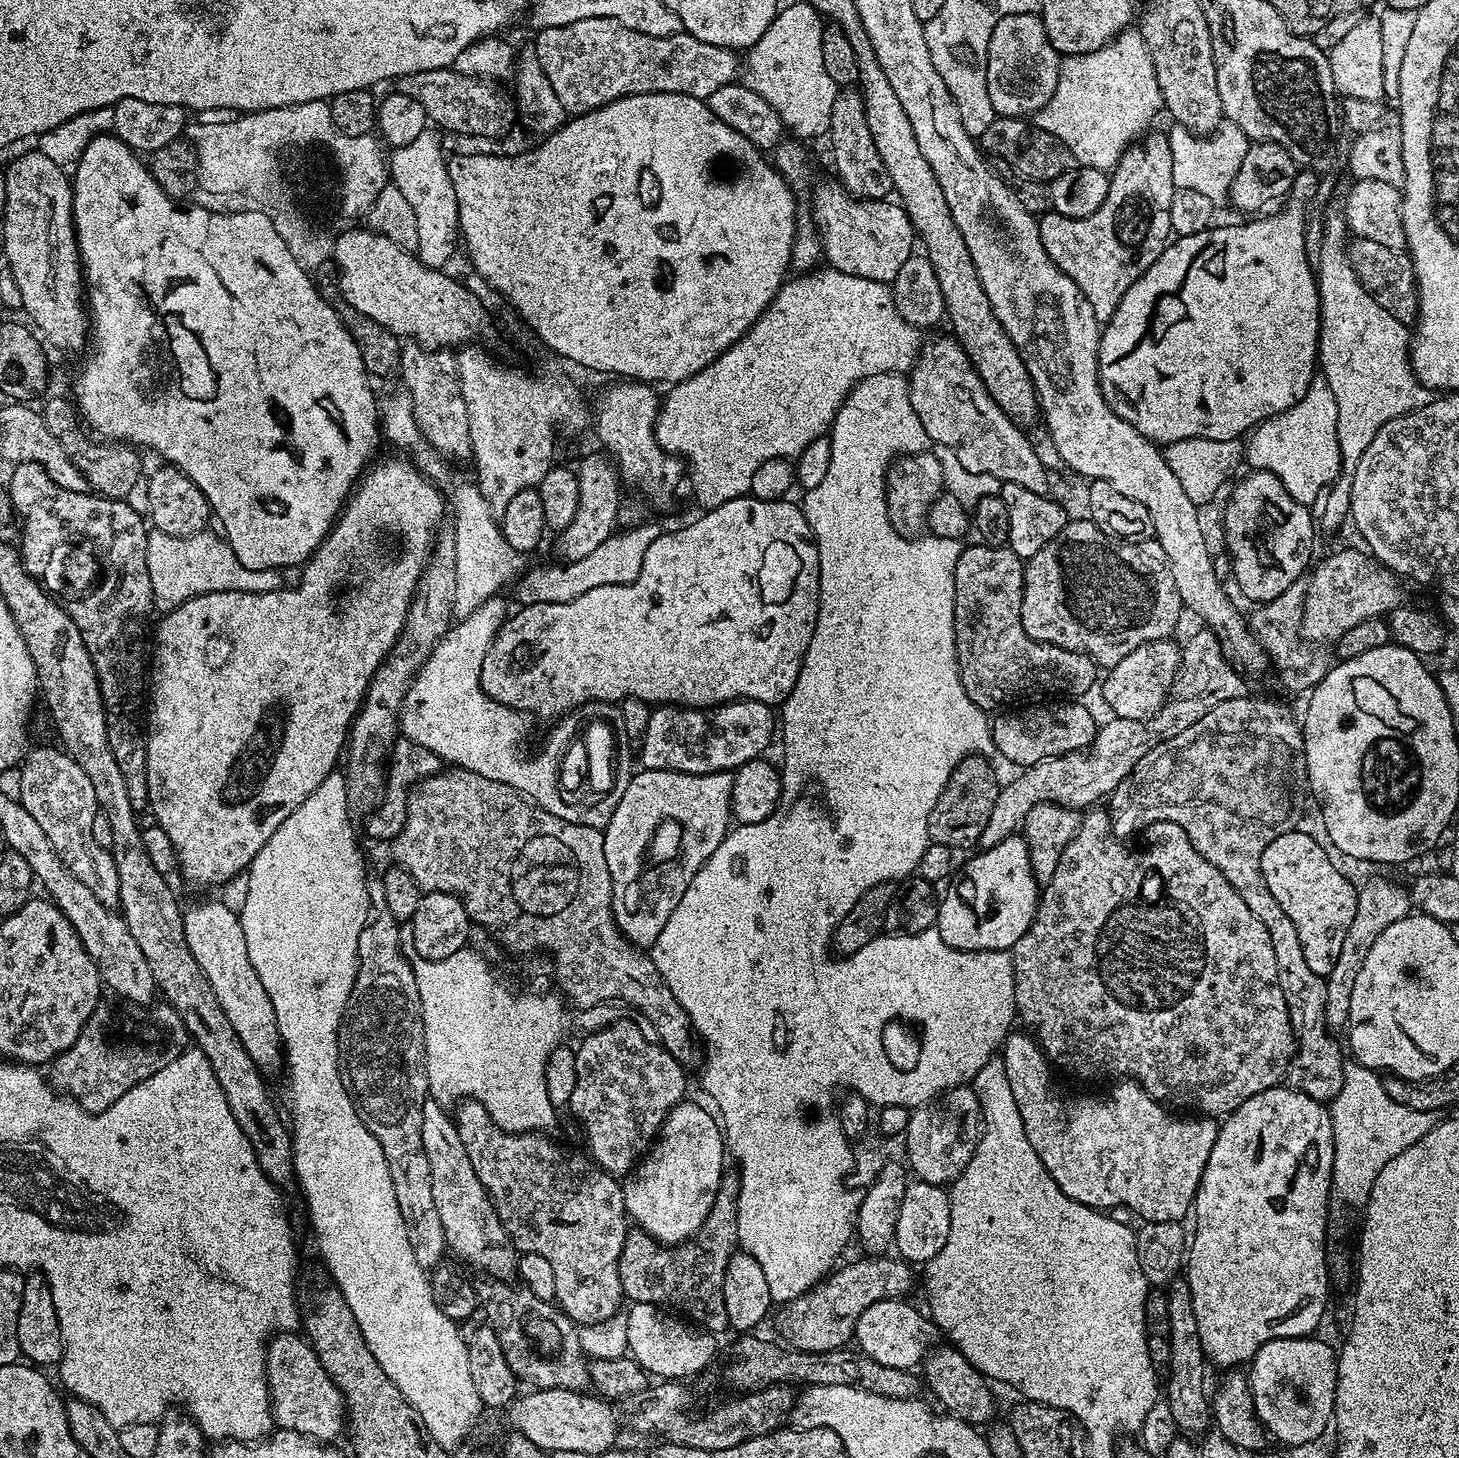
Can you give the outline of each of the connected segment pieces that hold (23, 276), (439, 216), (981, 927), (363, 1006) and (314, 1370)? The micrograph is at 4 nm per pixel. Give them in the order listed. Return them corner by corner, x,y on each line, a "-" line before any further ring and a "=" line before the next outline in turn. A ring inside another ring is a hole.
40,151
24,152
3,173
6,178
4,212
4,261
14,274
22,294
23,315
49,345
64,352
85,347
90,332
90,316
86,311
86,285
80,267
80,251
76,245
76,227
72,224
72,181
63,167
55,165
=
426,130
406,146
395,149
390,156
390,180
414,206
414,218
418,220
418,242
414,249
418,259
427,268
447,269
452,255
458,248
458,198
454,198
454,186
450,182
446,151
440,145
437,133
=
1013,834
977,853
977,856
972,856
965,862
960,873
957,871
951,877
952,885
939,901
934,927
940,932
944,942
960,951
1009,951
1018,942
1018,938
1026,934
1036,917
1038,885
1030,866
1028,844
1023,835
=
376,878
369,883
368,899
370,901
371,916
368,925
358,934
358,950
356,951
356,981
352,987
352,993
348,999
351,1015
356,1015
357,1024
353,1026
352,1032
345,1031
339,1037
340,1041
340,1077
354,1102
354,1110
362,1118
366,1130
378,1138
378,1146
382,1146
382,1154
386,1154
386,1166
390,1170
390,1182
394,1182
394,1198
398,1202
398,1210
402,1210
402,1222
406,1222
406,1238
410,1238
410,1246
414,1250
414,1258
418,1258
418,1266
431,1270
445,1259
448,1243
446,1234
442,1230
442,1218
438,1218
438,1206
434,1206
434,1182
430,1182
430,1161
426,1158
426,1150
422,1150
422,1110
424,1103
430,1098
428,1086
428,1075
426,1074
426,1038
424,1037
424,1019
420,1013
420,995
418,994
418,972
410,961
404,957
400,949
400,928
401,921
390,914
386,906
386,894
382,892
383,879
=
295,1331
279,1333
268,1341
266,1374
268,1393
272,1396
271,1415
288,1416
283,1431
297,1432
317,1442
336,1442
346,1432
346,1409
338,1386
326,1374
318,1354
303,1335
-
315,1412
324,1412
324,1420
308,1420

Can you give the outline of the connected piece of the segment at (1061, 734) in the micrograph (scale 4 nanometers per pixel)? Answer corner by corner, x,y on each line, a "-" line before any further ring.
1068,702
1072,704
1048,704
1045,708
1024,708
1021,712
1008,712
991,721
992,746
998,753
1001,752
1012,764
1031,766
1048,760
1052,756
1059,756
1065,752
1079,752
1087,749
1096,739
1098,720
1092,717
1092,712
1084,702

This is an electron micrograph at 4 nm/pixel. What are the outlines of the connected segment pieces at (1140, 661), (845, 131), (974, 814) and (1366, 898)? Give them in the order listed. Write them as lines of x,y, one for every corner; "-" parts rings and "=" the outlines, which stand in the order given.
1175,639
1155,640
1138,646
1138,650
1130,650
1122,662
1107,669
1108,676
1099,685
1106,703
1112,707
1112,716
1127,720
1149,720
1168,701
1168,691
1172,688
1174,678
1180,669
1180,654
1182,651
=
837,91
827,135
832,136
835,179
851,196
855,196
858,200
883,200
893,195
890,170
886,170
886,162
878,158
874,138
870,138
870,126
866,126
864,99
860,97
859,91
=
980,754
967,756
952,771
938,802
934,802
934,810
930,810
928,838
931,843
959,850
979,841
982,830
986,830
986,822
990,822
990,810
994,810
994,802
1001,790
991,766
984,760
987,759
=
1368,880
1359,885
1356,894
1356,913
1354,922
1350,922
1350,930
1346,930
1346,942
1342,942
1342,951
1338,953
1338,962
1334,962
1334,970
1326,978
1328,993
1326,994
1326,1014
1324,1019
1329,1029
1343,1029
1348,1023
1350,1010
1350,994
1354,994
1354,982
1362,970
1362,961
1370,954
1370,946
1392,923
1410,915
1410,896
1396,884
1388,880

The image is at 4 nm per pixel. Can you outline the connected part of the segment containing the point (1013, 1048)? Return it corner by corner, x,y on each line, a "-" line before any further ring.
1020,1031
1009,1032
1002,1045
1006,1078
1010,1078
1014,1102
1018,1102
1018,1114
1022,1114
1026,1138
1030,1138
1034,1154
1042,1158
1042,1166
1046,1166
1050,1178
1058,1182
1062,1194
1097,1210
1116,1210
1112,1208
1121,1204
1137,1212
1144,1222
1183,1221
1183,1216
1193,1211
1200,1179
1206,1170
1210,1150
1214,1150
1217,1121
1212,1118
1183,1120
1180,1117
1183,1115
1173,1114
1141,1084
1127,1078
1113,1083
1113,1088
1105,1096
1063,1096
1052,1081
1053,1069
1048,1057
1027,1031

